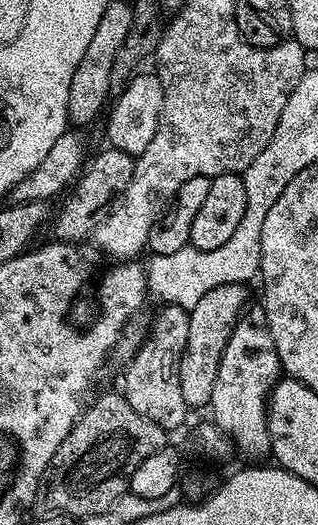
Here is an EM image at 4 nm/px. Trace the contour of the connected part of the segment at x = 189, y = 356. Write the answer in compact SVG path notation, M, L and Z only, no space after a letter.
M242 282L221 284L221 288L213 288L213 292L205 292L201 300L189 312L189 340L179 361L179 383L181 396L185 396L185 404L189 408L206 407L217 380L217 368L225 350L225 344L239 322L243 305L247 302L248 287Z

